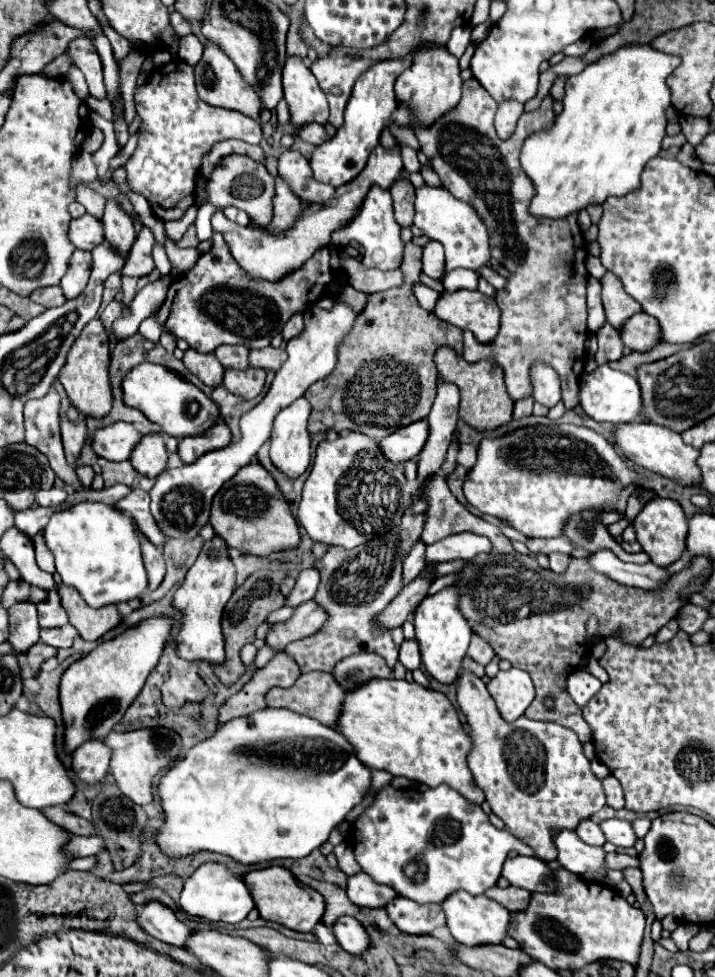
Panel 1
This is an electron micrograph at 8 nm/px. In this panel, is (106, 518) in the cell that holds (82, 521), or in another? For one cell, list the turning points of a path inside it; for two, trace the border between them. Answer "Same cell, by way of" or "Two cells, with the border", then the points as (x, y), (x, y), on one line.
Same cell, by way of (94, 518)

